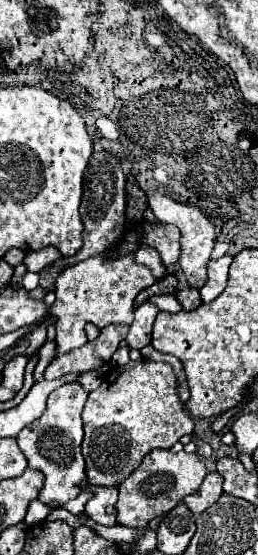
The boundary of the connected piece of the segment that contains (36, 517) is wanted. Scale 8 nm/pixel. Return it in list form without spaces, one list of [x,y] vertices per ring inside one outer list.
[[[33,501],[29,505],[29,511],[27,511],[27,517],[25,517],[25,523],[31,525],[31,523],[43,523],[49,515],[51,515],[53,507],[41,503],[41,501]]]

